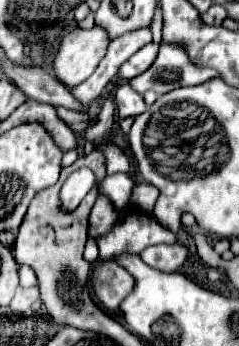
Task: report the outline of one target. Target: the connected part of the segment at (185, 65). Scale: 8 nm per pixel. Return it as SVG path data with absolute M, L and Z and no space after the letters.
M160 45L160 51L150 69L130 79L128 83L138 93L154 91L158 95L164 95L178 87L200 85L212 77L218 77L218 73L212 69L196 69L196 65L188 61L184 49L174 45Z

